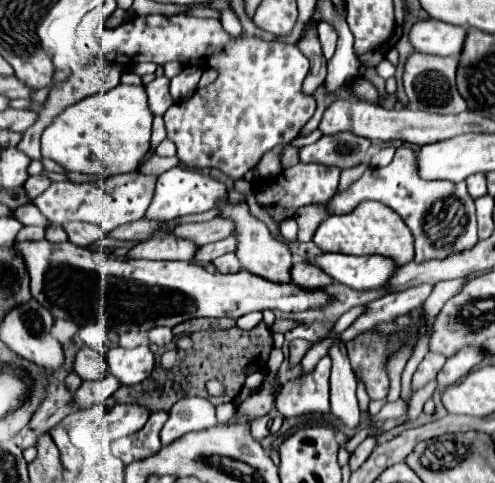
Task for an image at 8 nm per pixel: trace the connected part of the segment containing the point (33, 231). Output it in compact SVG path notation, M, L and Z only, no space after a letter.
M24 226L20 232L18 232L18 238L16 242L32 242L32 240L42 240L44 238L44 228L42 226Z

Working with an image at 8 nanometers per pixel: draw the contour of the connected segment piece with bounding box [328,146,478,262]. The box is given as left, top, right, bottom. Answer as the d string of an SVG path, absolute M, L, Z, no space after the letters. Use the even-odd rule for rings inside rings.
M398 148L394 160L384 168L368 166L360 180L328 202L328 210L330 214L346 214L362 200L378 200L400 214L414 234L416 262L426 258L444 258L452 252L472 248L472 244L478 240L474 200L468 196L466 184L454 184L448 180L422 180L418 174L416 154L410 148Z

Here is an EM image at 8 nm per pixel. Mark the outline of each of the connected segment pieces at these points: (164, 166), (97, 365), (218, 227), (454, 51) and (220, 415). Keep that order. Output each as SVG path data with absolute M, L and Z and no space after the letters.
M156 152L150 154L150 158L146 158L140 166L138 166L138 172L142 174L148 174L148 176L160 176L164 174L166 170L174 168L178 164L178 158L160 158Z
M82 348L74 360L74 370L82 380L98 380L108 370L108 364L102 354L90 348Z
M214 218L210 222L200 222L200 224L186 224L186 226L176 226L172 232L176 238L184 238L194 242L196 246L206 246L212 242L218 242L222 238L228 238L232 234L232 224L228 220Z
M440 20L416 22L410 30L410 42L416 52L436 54L436 56L460 56L464 50L468 30L462 26L452 26Z
M232 402L222 404L222 406L216 408L216 418L218 418L218 422L230 422L230 420L234 418L234 414L236 414L236 406L234 406Z

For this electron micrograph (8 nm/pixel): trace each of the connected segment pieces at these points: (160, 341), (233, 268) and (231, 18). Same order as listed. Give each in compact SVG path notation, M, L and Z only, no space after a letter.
M152 328L152 332L148 332L148 336L150 336L150 342L158 344L158 346L166 346L174 338L172 330L168 330L168 328Z
M228 252L228 254L224 254L224 256L220 256L220 258L216 258L214 260L214 266L220 270L220 272L238 272L238 258L236 258L236 254L234 252Z
M224 8L220 10L220 22L222 22L222 28L232 34L232 36L240 36L242 34L242 24L236 16L236 12L232 8Z

